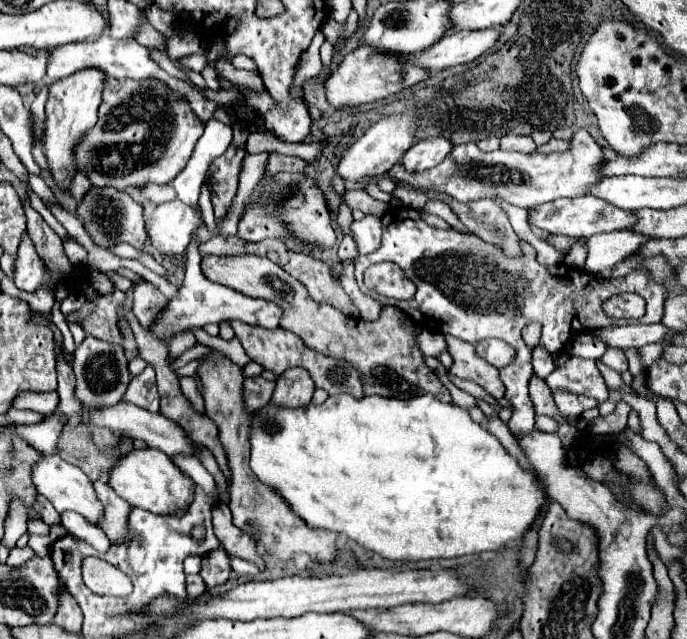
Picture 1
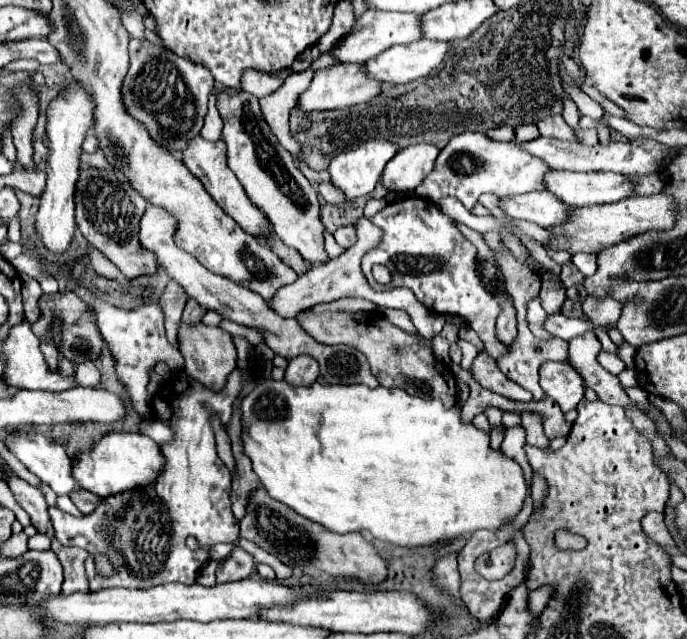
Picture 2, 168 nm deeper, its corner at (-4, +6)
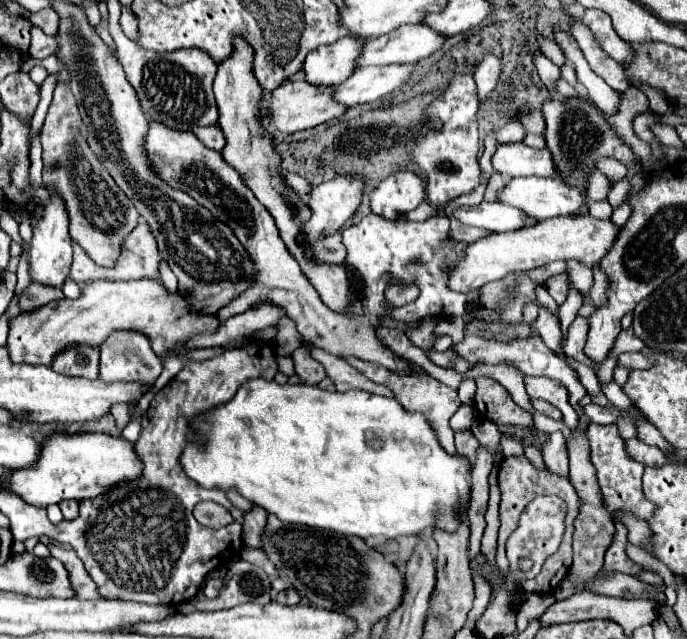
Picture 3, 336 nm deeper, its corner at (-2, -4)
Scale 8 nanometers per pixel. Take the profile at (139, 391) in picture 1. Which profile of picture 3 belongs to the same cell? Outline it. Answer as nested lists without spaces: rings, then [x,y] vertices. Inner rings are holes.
[[[165,260],[161,262],[161,265],[159,266],[159,270],[160,270],[160,279],[163,281],[165,287],[172,292],[175,289],[177,289],[178,280]]]

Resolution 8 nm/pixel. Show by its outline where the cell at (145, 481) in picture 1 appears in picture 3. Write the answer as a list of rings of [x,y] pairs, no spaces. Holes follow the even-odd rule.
[[[53,433],[41,447],[41,457],[35,467],[25,471],[13,471],[1,479],[1,485],[19,495],[25,503],[35,507],[47,507],[63,499],[93,499],[105,495],[129,479],[141,475],[141,459],[133,451],[133,443],[123,437],[113,437],[105,433],[79,433],[79,435],[61,435]]]

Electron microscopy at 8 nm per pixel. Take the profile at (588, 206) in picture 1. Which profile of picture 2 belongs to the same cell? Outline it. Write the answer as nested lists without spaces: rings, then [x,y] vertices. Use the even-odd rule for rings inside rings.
[[[547,191],[501,197],[499,207],[505,215],[537,223],[539,227],[551,227],[559,221],[567,221],[567,213],[571,213],[569,205],[559,205],[559,201],[555,201]]]

